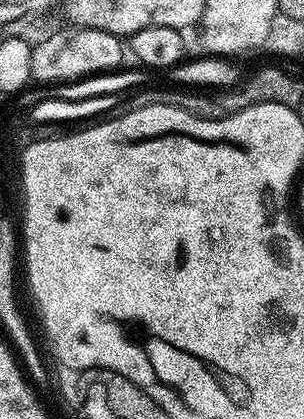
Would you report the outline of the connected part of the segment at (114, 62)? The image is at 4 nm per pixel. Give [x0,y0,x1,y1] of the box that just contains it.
[30,27,126,83]

